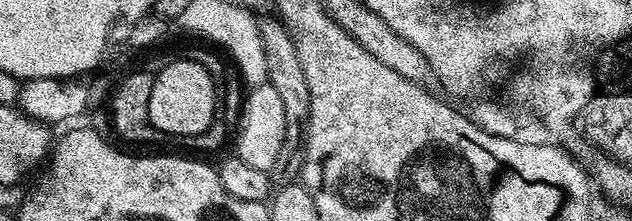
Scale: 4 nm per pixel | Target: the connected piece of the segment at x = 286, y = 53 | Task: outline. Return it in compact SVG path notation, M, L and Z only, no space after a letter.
M278 16L258 18L261 31L261 44L265 50L265 71L267 84L277 91L285 110L285 143L281 143L281 152L277 163L270 171L272 186L290 185L303 171L303 146L309 123L309 83L305 83L305 70L301 68L301 59L297 56L297 43L294 36Z

